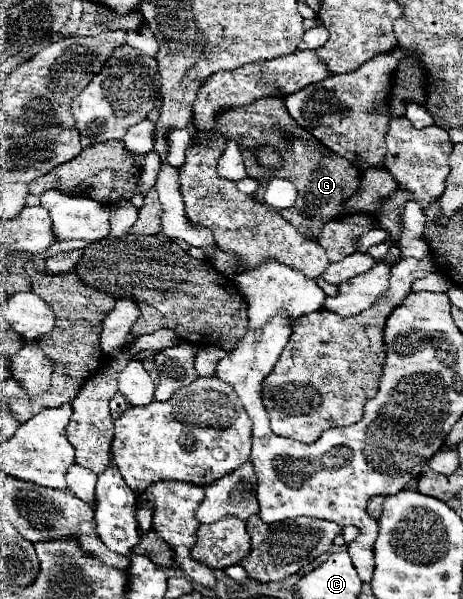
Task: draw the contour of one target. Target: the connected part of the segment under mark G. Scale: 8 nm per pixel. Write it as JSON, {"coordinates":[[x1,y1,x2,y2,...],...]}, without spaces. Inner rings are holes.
{"coordinates":[[276,97,258,99,256,103,240,109,230,109,216,119,216,131,222,133,226,139,238,141,242,147,242,157,248,176,256,175,262,181,268,181,272,177,282,177,294,183,298,191,298,199,290,209,282,209,282,217,294,225,306,239,318,239,322,227,336,219,342,213,342,205,350,195,358,191,360,185,360,173,350,161,344,157,338,157,330,149,326,149,318,139,314,139,308,131,304,131,296,121,288,115,284,101],[248,125,248,131,244,131],[262,145,272,145,282,153,282,169,262,169,255,159,256,149]]}

